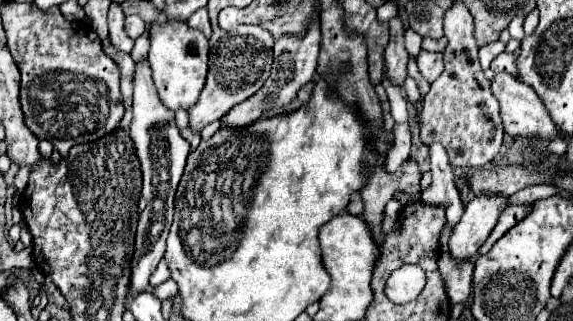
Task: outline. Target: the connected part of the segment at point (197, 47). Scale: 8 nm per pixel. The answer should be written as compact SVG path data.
M165 21L163 25L151 23L151 49L149 63L153 69L153 81L159 91L161 101L169 105L169 109L191 109L201 95L201 89L207 79L207 61L209 61L209 43L203 33L189 29L183 21Z

